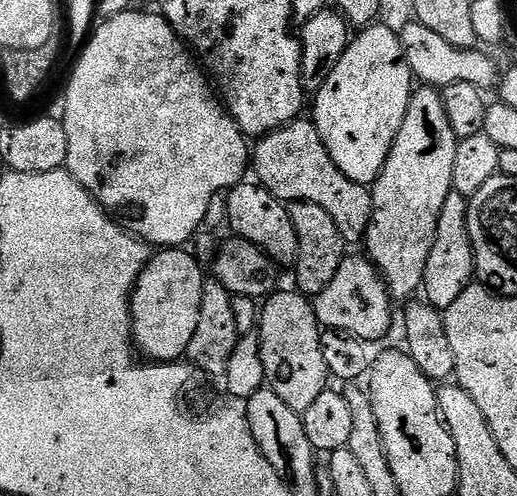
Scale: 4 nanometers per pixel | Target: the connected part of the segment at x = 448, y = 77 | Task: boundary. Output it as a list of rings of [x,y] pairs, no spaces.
[[[406,23],[401,29],[401,38],[407,64],[411,66],[412,76],[420,84],[446,89],[454,83],[468,83],[484,89],[495,89],[501,82],[501,67],[499,71],[498,65],[485,52],[479,51],[483,49],[451,45],[449,41],[445,41],[445,37],[433,33],[433,29],[429,29],[424,23]]]

